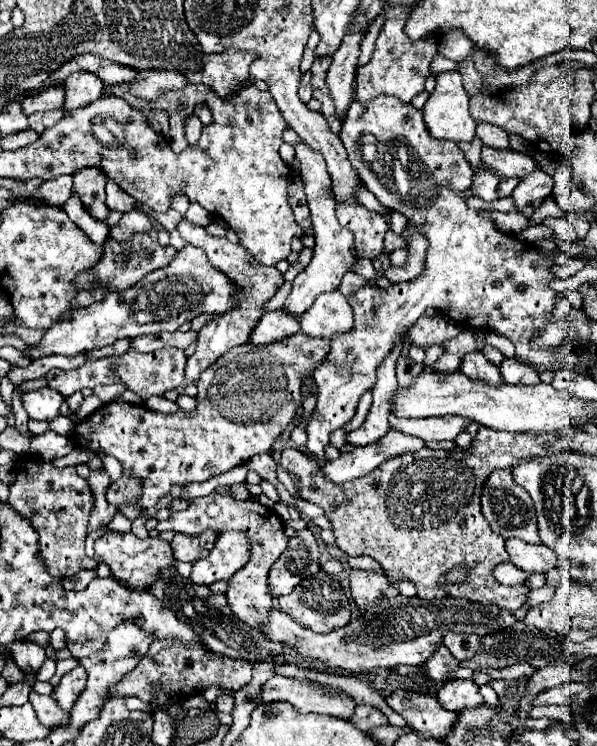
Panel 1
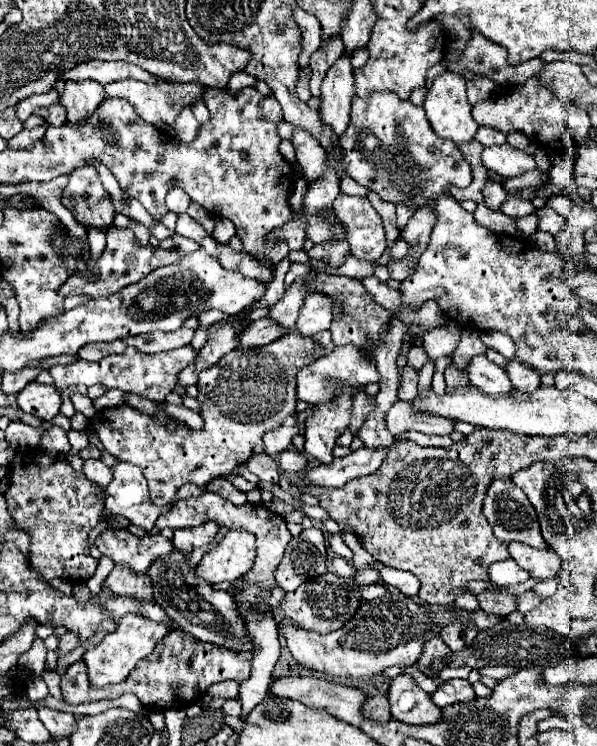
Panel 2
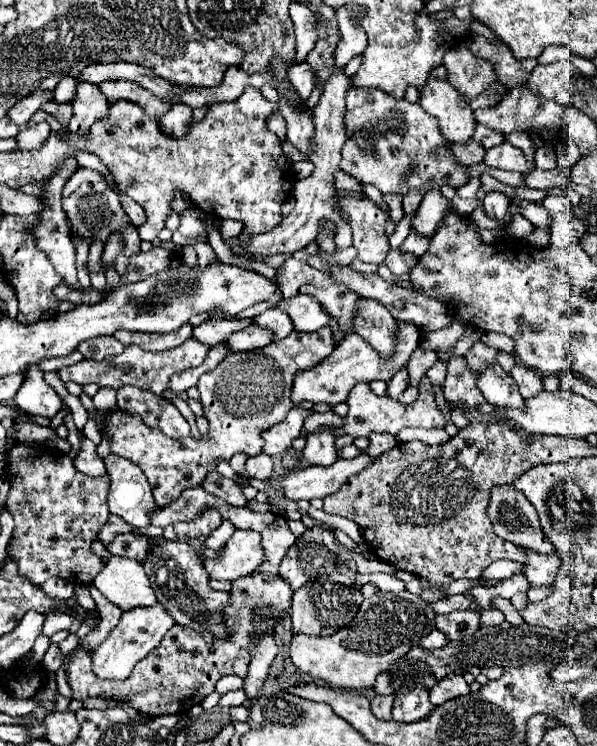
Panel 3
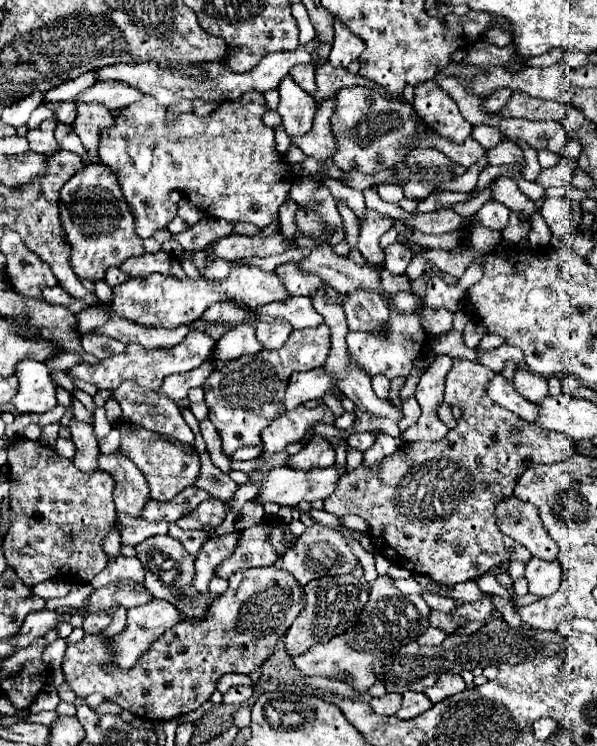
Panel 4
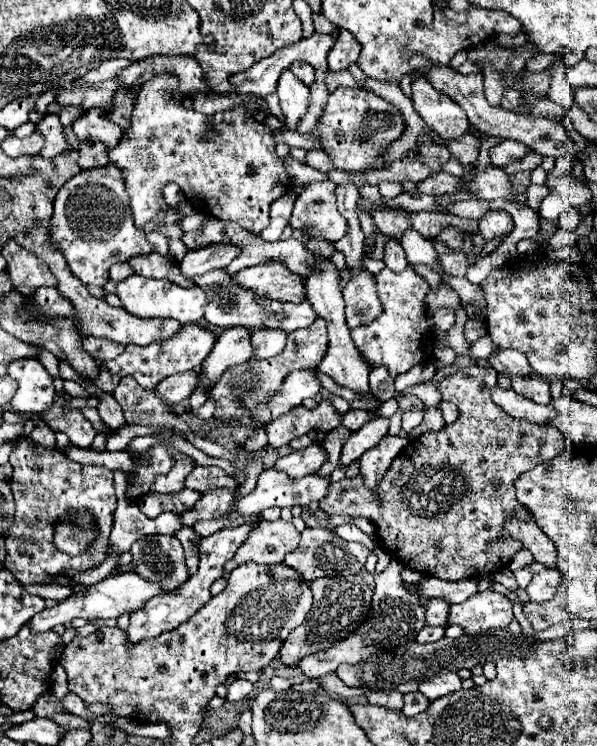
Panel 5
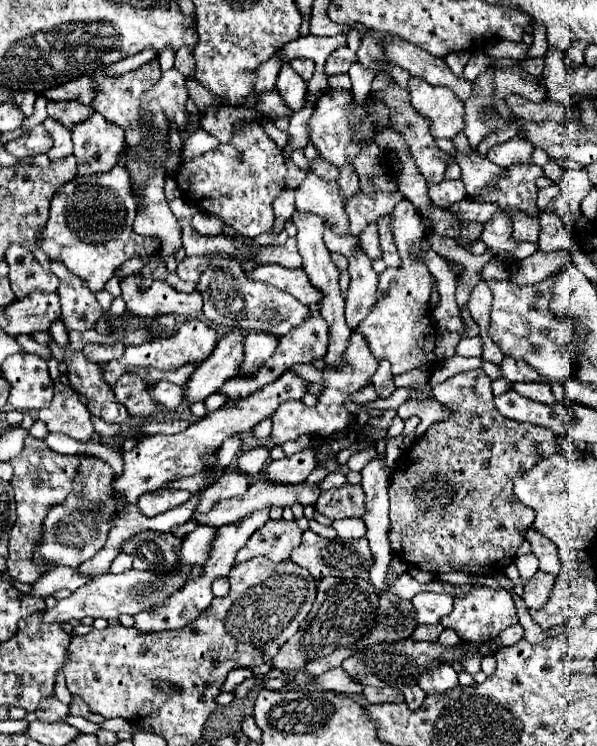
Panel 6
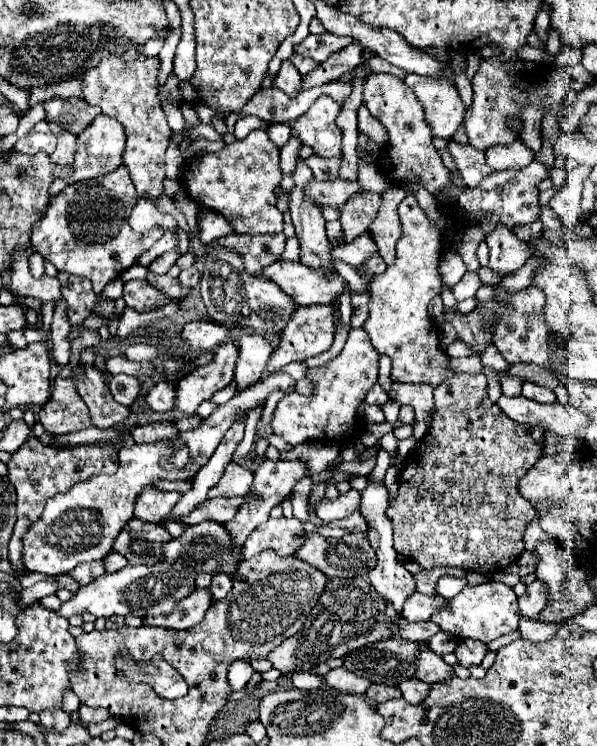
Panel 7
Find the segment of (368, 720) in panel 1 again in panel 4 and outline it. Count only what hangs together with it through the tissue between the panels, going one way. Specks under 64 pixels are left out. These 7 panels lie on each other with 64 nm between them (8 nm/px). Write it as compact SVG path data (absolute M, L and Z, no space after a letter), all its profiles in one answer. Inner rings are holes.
M384 694L384 696L378 696L378 698L372 698L370 700L374 712L382 714L382 716L392 716L400 710L400 704L402 704L402 694Z

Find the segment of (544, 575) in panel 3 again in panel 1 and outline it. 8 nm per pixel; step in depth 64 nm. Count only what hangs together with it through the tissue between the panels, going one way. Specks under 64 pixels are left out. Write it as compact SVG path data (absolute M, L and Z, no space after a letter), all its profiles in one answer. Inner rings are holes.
M510 538L506 540L506 552L510 554L512 564L530 572L530 574L546 574L548 570L558 566L556 552L552 552L544 544L526 544L522 540Z

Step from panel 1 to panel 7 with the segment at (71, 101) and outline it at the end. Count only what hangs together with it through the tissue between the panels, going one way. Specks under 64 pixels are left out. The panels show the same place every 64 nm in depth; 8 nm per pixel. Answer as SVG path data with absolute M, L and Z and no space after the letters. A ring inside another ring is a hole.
M96 116L96 120L78 136L78 152L76 152L76 160L74 160L74 174L68 178L58 178L52 182L50 186L50 196L60 194L60 188L66 188L74 182L80 180L88 180L88 178L98 178L104 174L114 172L118 166L122 166L122 154L126 148L126 136L124 136L124 126L108 116Z

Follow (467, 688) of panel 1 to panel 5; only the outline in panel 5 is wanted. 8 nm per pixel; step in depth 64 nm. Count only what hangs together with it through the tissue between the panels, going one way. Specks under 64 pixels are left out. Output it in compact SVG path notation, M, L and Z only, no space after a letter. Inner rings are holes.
M440 670L434 678L424 680L424 682L418 686L418 690L424 692L428 700L436 700L436 698L446 696L446 694L450 694L450 692L456 692L456 690L460 690L460 688L462 688L462 680L460 680L460 676L458 676L456 672L452 672L452 670Z

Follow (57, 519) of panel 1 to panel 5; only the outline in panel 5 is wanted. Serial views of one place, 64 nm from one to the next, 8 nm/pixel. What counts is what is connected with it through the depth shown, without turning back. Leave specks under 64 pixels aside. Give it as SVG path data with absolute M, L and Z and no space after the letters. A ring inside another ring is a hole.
M24 436L18 442L10 456L10 464L14 466L10 488L16 500L16 514L8 532L8 556L4 568L10 570L20 584L40 584L48 574L58 574L64 568L88 570L88 564L92 564L100 552L104 552L104 544L108 542L108 528L112 528L112 512L116 510L112 472L104 466L82 466L54 448L36 444L30 436ZM70 508L88 508L100 526L96 544L92 544L84 556L74 558L64 556L52 548L52 520L66 514Z

